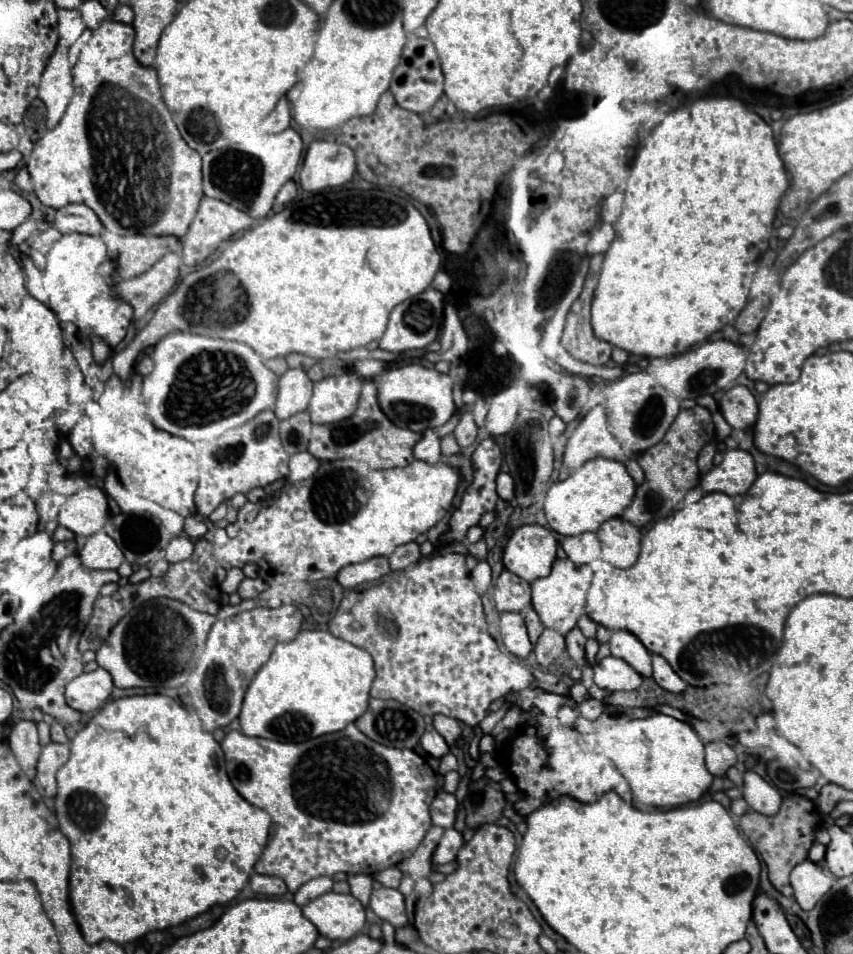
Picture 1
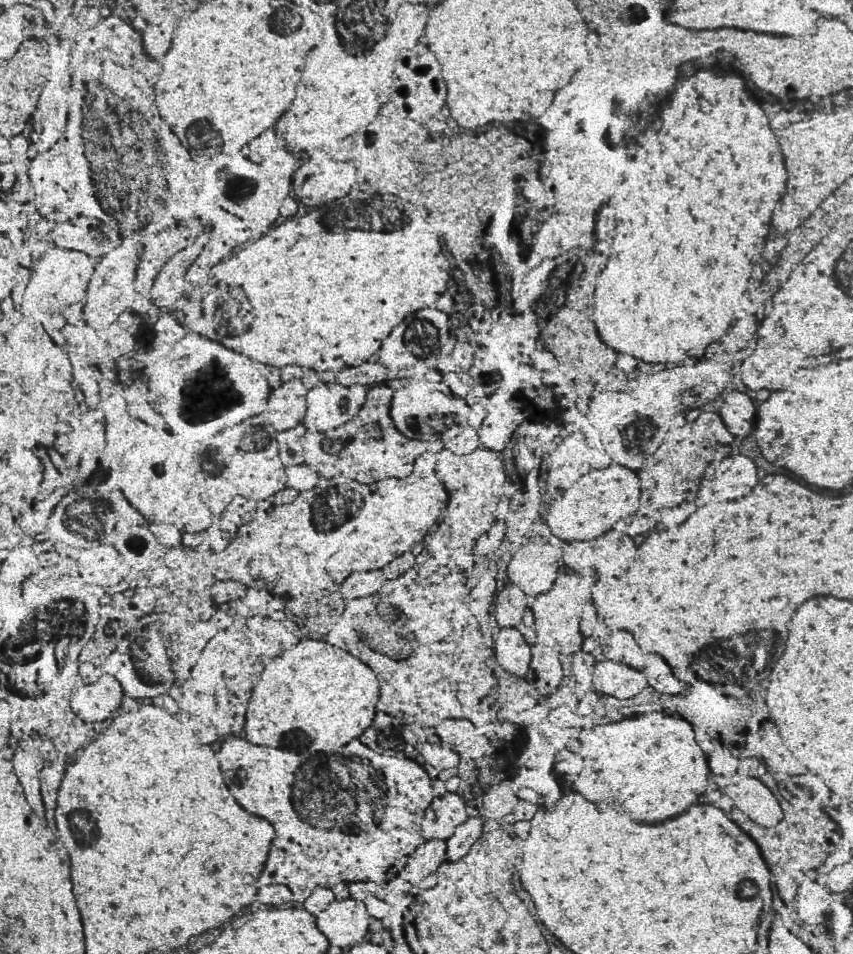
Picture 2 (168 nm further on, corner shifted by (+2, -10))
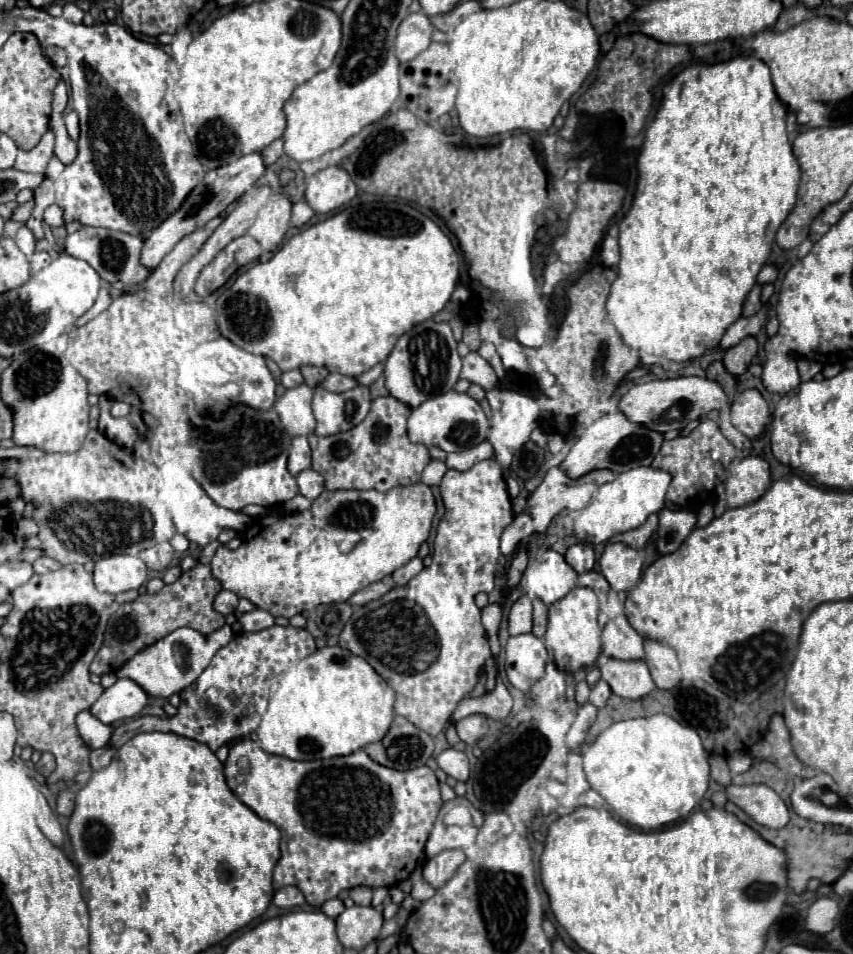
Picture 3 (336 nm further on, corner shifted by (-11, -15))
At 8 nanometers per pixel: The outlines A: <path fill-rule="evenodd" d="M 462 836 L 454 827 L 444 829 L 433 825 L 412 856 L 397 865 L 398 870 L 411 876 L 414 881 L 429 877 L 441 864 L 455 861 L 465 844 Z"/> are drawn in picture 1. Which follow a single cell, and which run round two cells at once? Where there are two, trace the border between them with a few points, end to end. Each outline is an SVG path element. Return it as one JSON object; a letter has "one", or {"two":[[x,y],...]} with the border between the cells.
{"A":{"two":[[445,829],[430,858],[432,871]]}}

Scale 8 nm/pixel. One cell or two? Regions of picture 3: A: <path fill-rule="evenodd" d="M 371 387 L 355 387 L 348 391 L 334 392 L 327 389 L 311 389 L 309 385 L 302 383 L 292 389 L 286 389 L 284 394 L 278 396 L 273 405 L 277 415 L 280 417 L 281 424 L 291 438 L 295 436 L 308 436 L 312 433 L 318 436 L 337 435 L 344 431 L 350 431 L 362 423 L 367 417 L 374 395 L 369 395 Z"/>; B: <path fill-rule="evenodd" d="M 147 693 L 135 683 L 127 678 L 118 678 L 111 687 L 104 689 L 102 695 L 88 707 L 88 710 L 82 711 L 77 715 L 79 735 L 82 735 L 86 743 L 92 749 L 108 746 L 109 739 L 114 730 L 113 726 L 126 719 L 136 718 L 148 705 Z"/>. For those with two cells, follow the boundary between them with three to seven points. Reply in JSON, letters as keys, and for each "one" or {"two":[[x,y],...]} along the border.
{"A":{"two":[[314,390],[311,402],[311,410],[315,419],[313,432]]},"B":{"two":[[87,710],[101,722],[112,727]]}}

